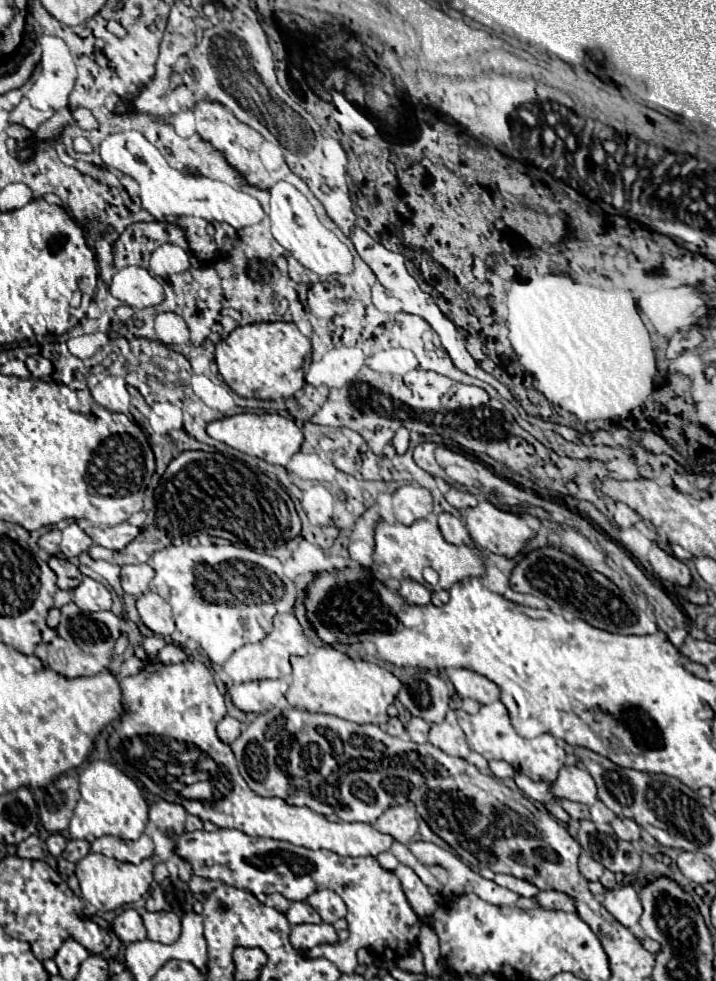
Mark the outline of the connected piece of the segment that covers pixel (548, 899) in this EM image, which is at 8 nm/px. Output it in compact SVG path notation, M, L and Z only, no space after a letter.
M542 891L532 897L540 907L544 909L556 909L556 911L574 911L572 899L560 891Z

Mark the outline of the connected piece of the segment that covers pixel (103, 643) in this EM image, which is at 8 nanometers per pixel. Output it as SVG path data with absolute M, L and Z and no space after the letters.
M74 603L64 605L60 611L62 619L56 633L66 643L66 647L60 649L60 653L52 653L52 657L48 659L50 669L66 679L92 677L108 669L114 655L114 643L120 637L120 619L112 611L98 611L98 613L80 611Z

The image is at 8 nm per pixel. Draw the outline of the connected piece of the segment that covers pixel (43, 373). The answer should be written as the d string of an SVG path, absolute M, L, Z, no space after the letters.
M32 355L26 359L26 367L30 369L32 377L36 379L44 379L44 377L50 377L54 373L54 367L52 367L52 361L50 359L44 359L42 355Z

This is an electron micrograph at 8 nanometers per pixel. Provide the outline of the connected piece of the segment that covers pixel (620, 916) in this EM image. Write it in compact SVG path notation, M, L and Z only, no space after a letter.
M622 885L608 889L602 897L602 905L628 929L638 925L638 919L642 915L642 903L634 887Z

